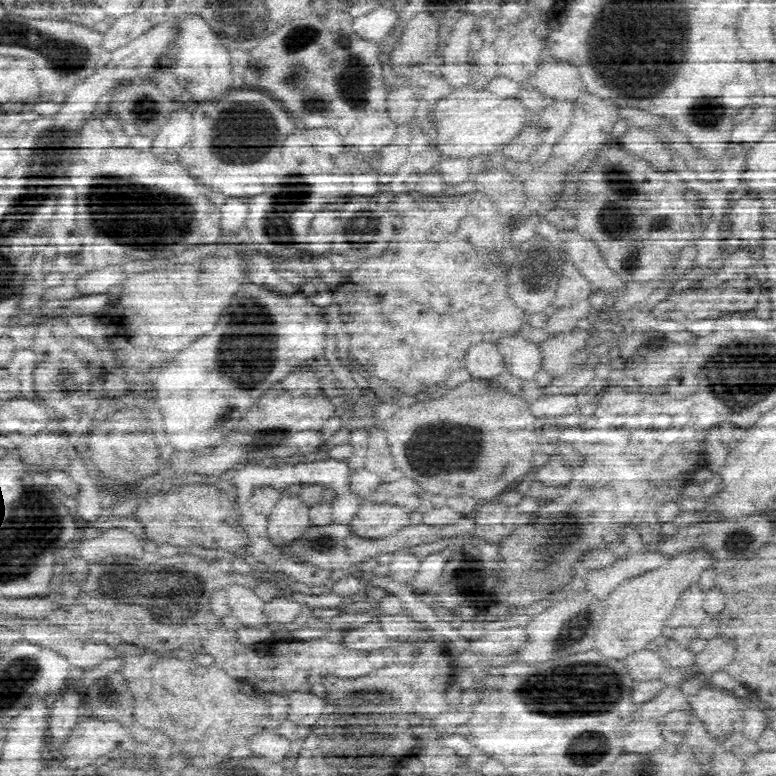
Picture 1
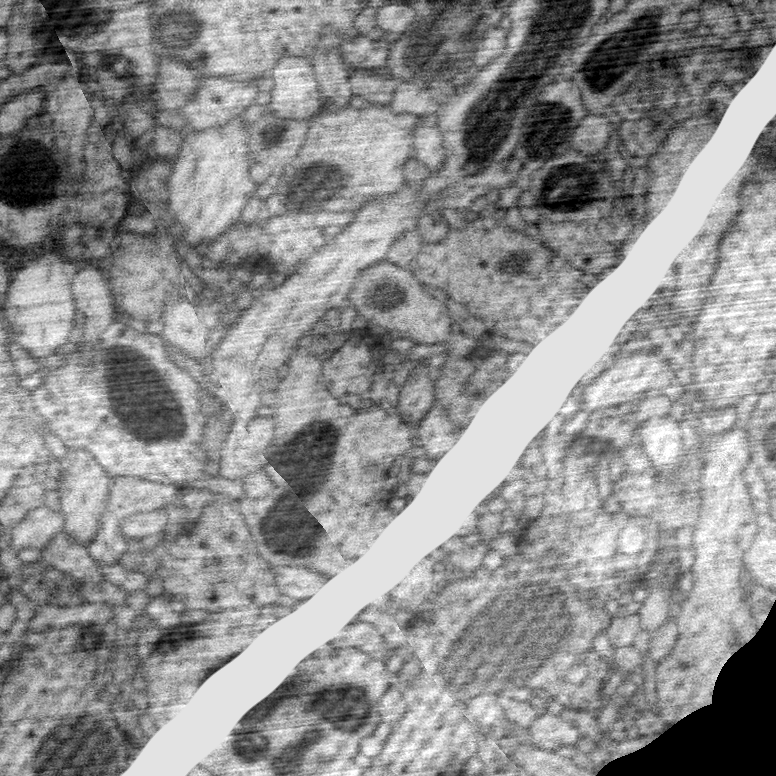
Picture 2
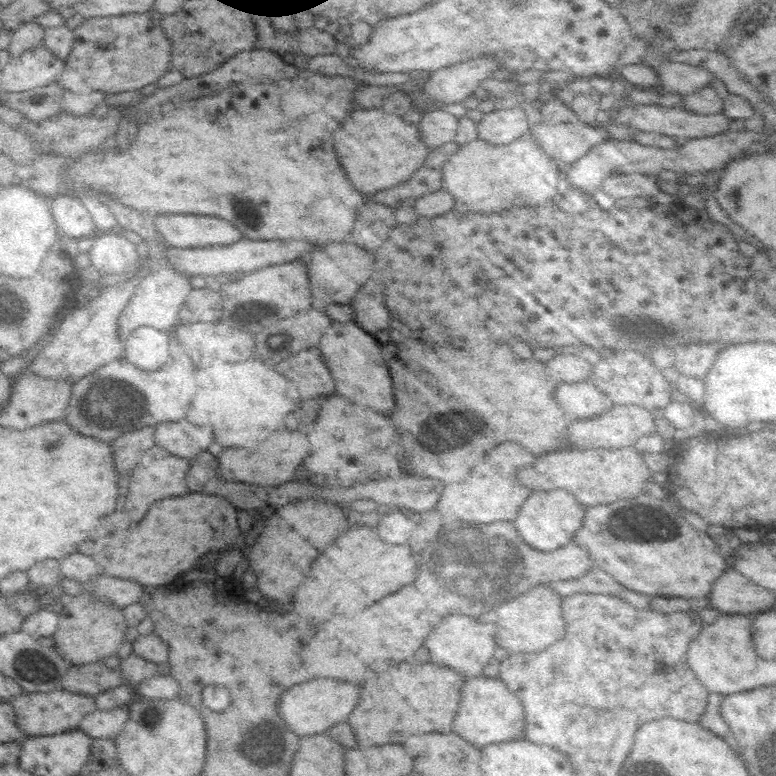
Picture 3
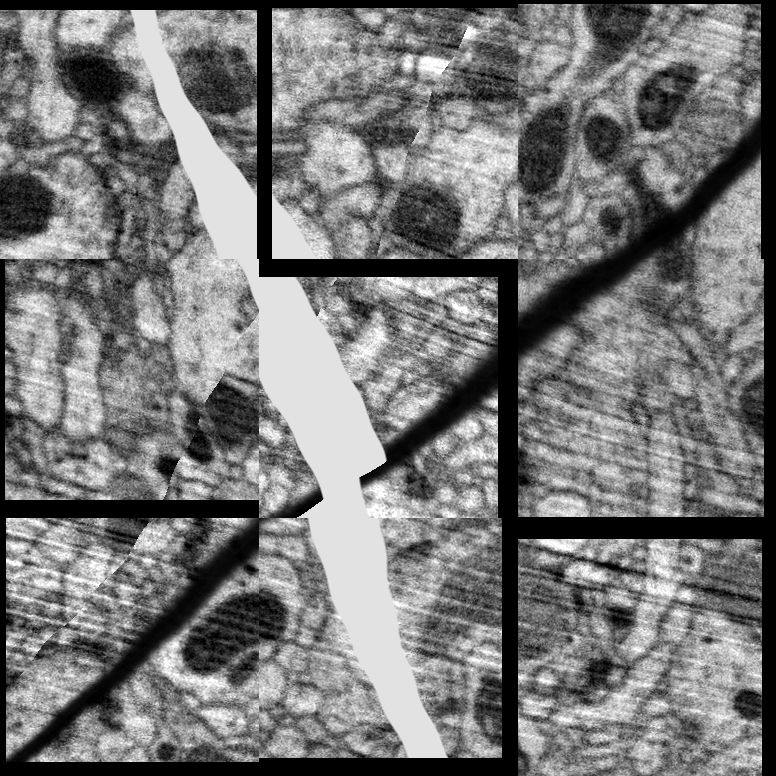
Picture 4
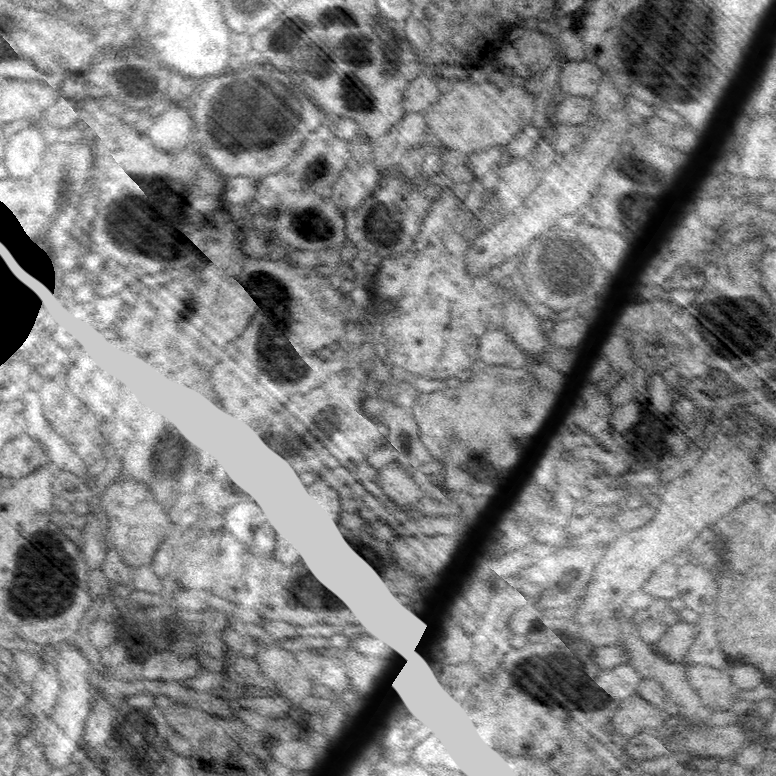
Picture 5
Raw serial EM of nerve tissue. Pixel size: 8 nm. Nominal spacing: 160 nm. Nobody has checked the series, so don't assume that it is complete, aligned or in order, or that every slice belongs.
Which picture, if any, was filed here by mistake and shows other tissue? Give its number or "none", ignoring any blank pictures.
3

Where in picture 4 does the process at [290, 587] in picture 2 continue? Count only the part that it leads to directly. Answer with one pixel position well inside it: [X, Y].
[291, 523]

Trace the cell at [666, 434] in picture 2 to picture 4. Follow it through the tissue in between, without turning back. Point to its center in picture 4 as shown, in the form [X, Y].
[662, 575]

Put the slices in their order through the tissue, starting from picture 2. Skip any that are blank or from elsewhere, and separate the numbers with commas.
2, 4, 5, 1

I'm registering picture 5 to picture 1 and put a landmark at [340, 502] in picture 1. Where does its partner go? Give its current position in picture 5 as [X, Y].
[384, 512]

